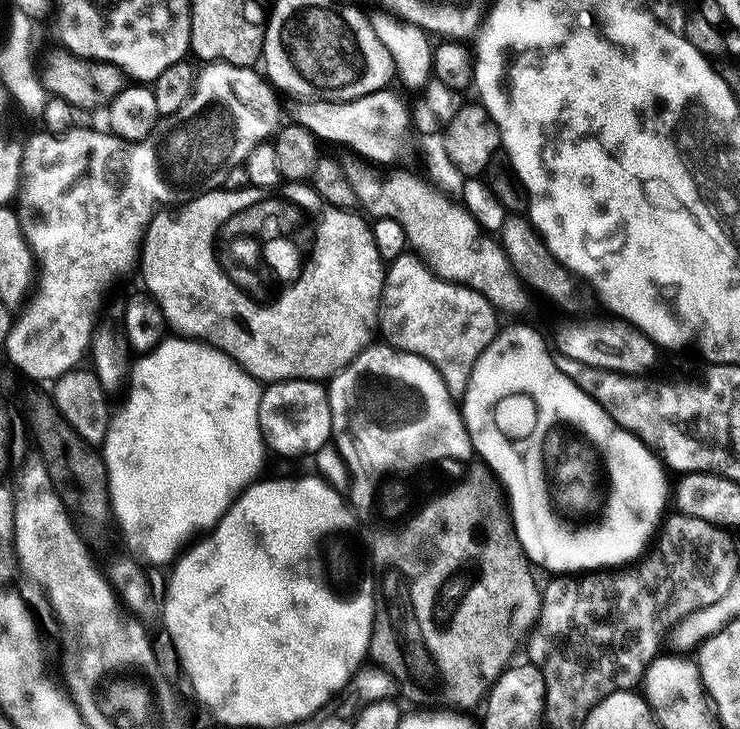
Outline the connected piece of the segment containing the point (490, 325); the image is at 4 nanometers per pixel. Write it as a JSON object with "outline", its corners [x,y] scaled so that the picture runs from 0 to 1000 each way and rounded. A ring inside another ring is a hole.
{"outline":[[[566,350],[535,351],[523,364],[519,374],[519,396],[514,405],[512,460],[519,460],[515,462],[532,477],[541,477],[554,486],[565,486],[565,491],[576,491],[576,497],[581,497],[581,502],[592,508],[597,524],[603,524],[603,535],[612,546],[626,546],[630,540],[635,513],[651,480],[662,475],[662,469],[672,458],[670,438],[673,438],[670,424],[650,401],[642,401],[628,390],[599,384],[568,355]]]}

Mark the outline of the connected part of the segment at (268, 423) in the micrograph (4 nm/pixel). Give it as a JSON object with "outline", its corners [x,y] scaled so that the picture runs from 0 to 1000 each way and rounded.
{"outline":[[[376,521],[351,539],[349,562],[358,610],[378,626],[420,627],[449,604],[442,531],[431,521]]]}

